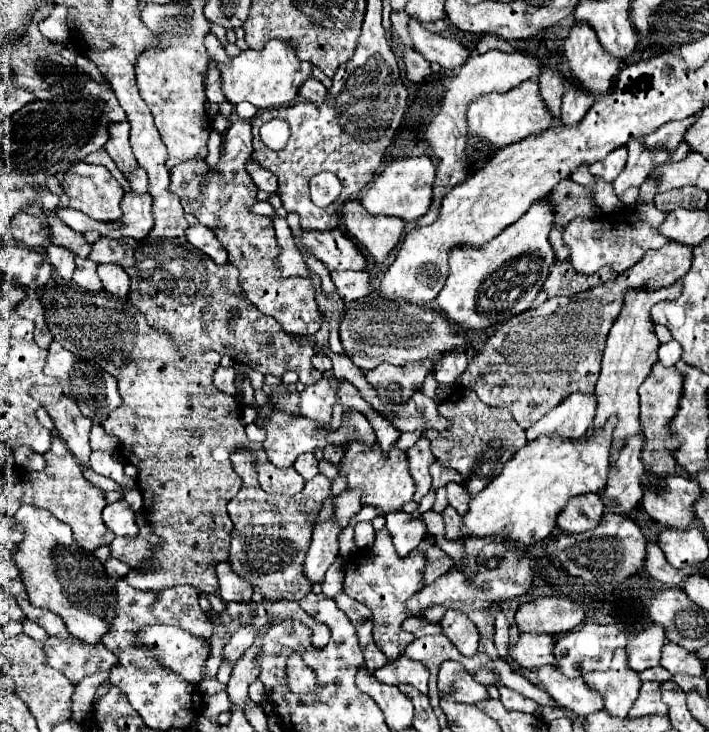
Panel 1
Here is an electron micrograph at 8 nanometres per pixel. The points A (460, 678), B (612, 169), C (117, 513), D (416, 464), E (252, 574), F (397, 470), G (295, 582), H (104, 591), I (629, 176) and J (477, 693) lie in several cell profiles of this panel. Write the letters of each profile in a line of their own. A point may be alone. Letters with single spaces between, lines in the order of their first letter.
A J
B
C
D
E G
F
H
I

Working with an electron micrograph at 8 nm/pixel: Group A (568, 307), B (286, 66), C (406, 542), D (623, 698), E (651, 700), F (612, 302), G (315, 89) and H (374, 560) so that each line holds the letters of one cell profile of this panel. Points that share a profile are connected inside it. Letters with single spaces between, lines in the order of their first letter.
A F
B
C
D
E
G
H

